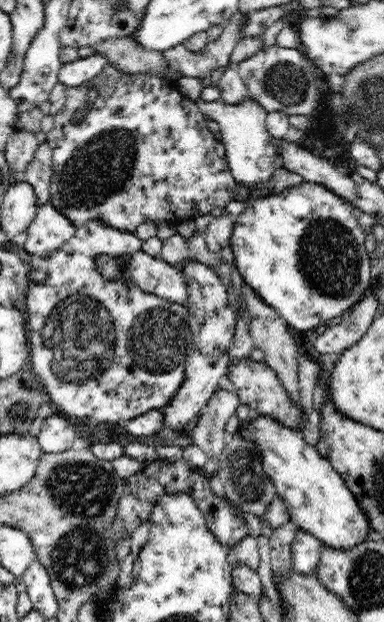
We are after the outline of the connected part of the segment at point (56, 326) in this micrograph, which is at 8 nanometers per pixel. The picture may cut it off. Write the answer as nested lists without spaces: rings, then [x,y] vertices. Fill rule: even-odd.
[[[90,220],[75,230],[74,236],[62,244],[62,246],[53,253],[53,256],[47,257],[38,270],[30,272],[30,286],[26,301],[26,335],[28,336],[28,343],[30,346],[29,368],[38,381],[46,389],[49,403],[51,407],[59,412],[68,414],[68,416],[75,416],[76,418],[84,418],[90,416],[96,418],[100,423],[110,422],[116,424],[120,418],[130,420],[134,417],[140,416],[145,412],[155,409],[160,410],[166,404],[170,404],[170,400],[178,388],[181,386],[182,379],[184,378],[184,363],[188,360],[190,353],[193,350],[193,333],[190,329],[190,319],[192,309],[172,305],[170,302],[155,296],[154,294],[143,292],[134,282],[127,278],[114,278],[106,279],[103,277],[102,272],[98,270],[99,262],[96,261],[99,257],[108,257],[108,259],[121,259],[126,260],[134,255],[134,252],[141,250],[142,241],[136,237],[135,233],[124,232],[110,228],[102,224],[98,220]]]

